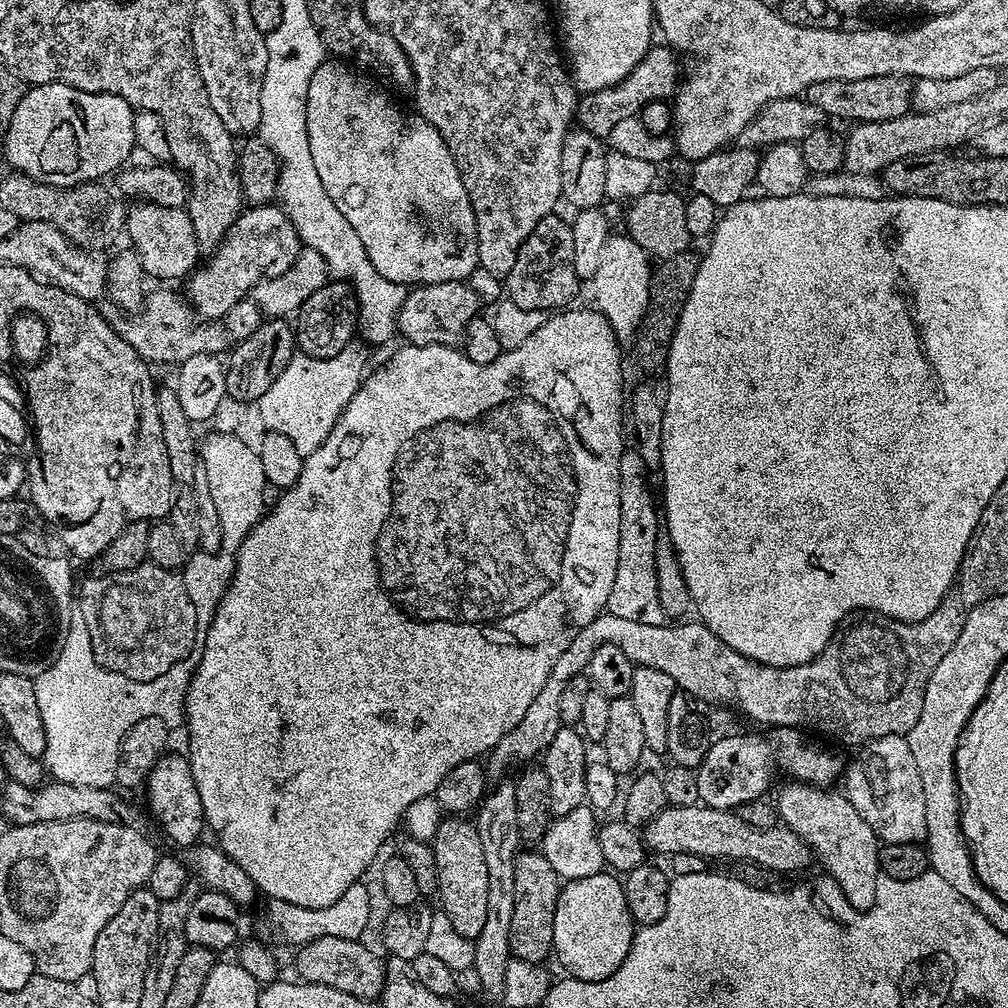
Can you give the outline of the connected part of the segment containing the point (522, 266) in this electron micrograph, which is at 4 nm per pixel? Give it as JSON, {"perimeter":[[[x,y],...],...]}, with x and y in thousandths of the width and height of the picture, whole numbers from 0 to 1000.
{"perimeter":[[[555,212],[538,216],[530,228],[516,241],[514,256],[502,276],[502,296],[520,308],[532,308],[541,312],[560,308],[568,301],[575,290],[577,279],[569,268],[569,232],[566,221]]]}

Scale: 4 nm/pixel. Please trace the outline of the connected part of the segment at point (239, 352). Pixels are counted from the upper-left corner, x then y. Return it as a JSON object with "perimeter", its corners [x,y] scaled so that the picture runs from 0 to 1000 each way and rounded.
{"perimeter":[[[283,314],[263,316],[248,335],[237,338],[229,346],[230,351],[227,357],[224,357],[223,366],[226,393],[240,398],[257,398],[271,383],[276,372],[284,367],[294,348],[291,322]]]}

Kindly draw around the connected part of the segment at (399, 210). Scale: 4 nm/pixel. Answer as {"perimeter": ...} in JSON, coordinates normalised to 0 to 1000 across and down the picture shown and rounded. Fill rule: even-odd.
{"perimeter":[[[322,58],[312,69],[304,97],[304,121],[315,177],[319,177],[327,196],[355,232],[367,260],[380,276],[404,284],[463,279],[464,273],[473,269],[476,257],[470,208],[452,158],[426,119],[393,107],[372,81],[368,74],[333,58]]]}

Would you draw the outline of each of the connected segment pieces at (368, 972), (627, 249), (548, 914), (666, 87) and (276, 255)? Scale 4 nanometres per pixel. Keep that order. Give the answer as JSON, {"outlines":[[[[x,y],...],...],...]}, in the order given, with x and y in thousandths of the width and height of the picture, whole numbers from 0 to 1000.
{"outlines":[[[[315,931],[297,938],[294,964],[303,976],[318,976],[339,982],[356,992],[372,993],[381,983],[382,953],[376,952],[356,932]]],[[[606,231],[597,246],[596,259],[587,277],[590,303],[606,321],[610,333],[617,341],[630,336],[632,323],[636,321],[644,299],[644,280],[647,264],[641,250],[620,231]]],[[[520,843],[510,855],[510,908],[506,910],[506,942],[511,951],[540,956],[549,947],[550,903],[558,872],[536,843]]],[[[658,47],[644,48],[642,54],[633,62],[633,65],[629,65],[629,69],[625,69],[625,73],[621,73],[621,77],[617,77],[612,83],[606,83],[597,89],[578,92],[574,96],[569,116],[574,130],[584,131],[596,137],[602,136],[609,124],[617,121],[617,117],[634,115],[635,110],[646,99],[663,99],[670,96],[671,88],[677,78],[677,63],[676,61],[675,63],[671,61],[672,53],[666,47]]],[[[273,201],[259,202],[239,209],[210,254],[186,275],[185,297],[190,309],[202,319],[221,318],[232,300],[243,297],[256,280],[276,276],[296,256],[300,245],[297,233],[282,207]]]]}

